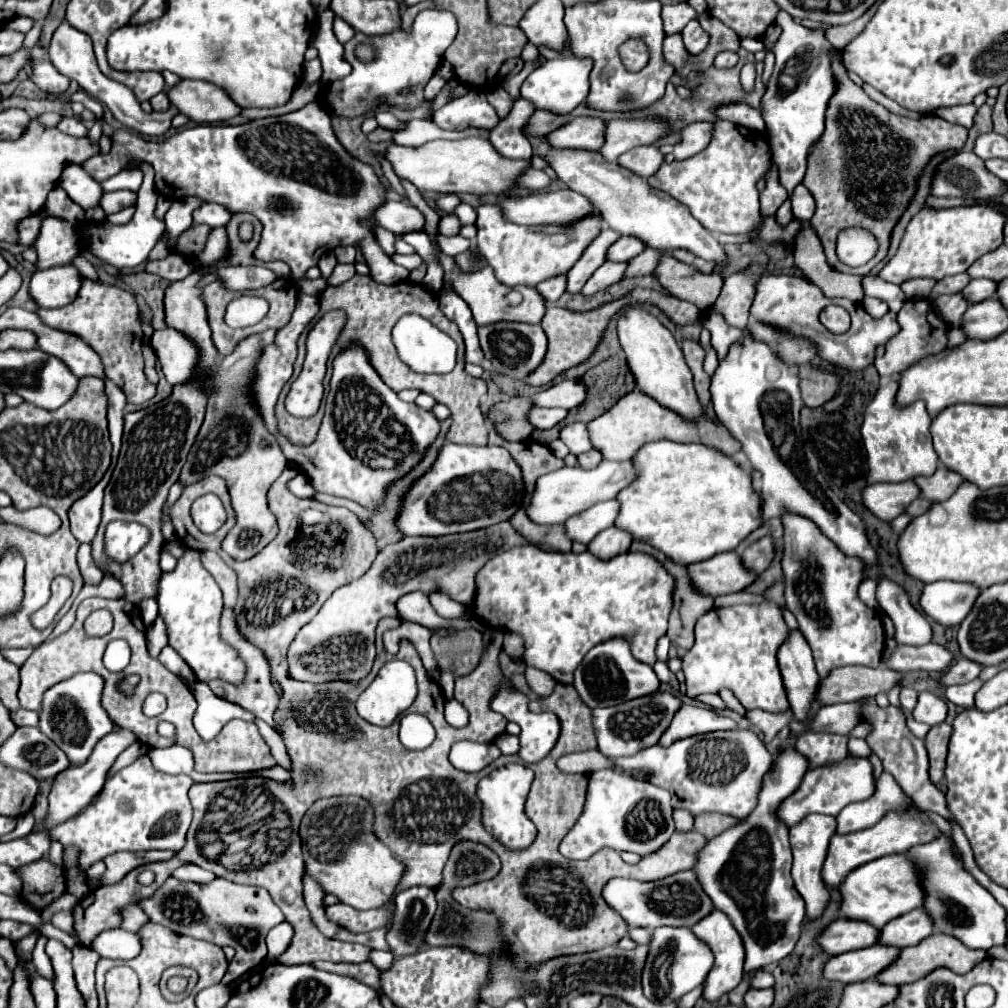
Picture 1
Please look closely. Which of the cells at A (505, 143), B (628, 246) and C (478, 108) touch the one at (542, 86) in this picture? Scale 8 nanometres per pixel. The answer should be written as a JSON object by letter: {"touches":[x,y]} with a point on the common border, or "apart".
{"A":{"touches":[529,100]},"B":"apart","C":"apart"}

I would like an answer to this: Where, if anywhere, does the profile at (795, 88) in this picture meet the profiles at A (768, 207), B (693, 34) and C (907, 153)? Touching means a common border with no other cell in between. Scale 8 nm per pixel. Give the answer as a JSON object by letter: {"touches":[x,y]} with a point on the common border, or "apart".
{"A":{"touches":[779,178]},"B":"apart","C":{"touches":[831,97]}}

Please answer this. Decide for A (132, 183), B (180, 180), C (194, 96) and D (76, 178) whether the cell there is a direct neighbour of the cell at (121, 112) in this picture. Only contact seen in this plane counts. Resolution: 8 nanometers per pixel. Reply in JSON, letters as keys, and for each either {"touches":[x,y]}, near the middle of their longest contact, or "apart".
{"A":"apart","B":{"touches":[130,129]},"C":{"touches":[176,107]},"D":"apart"}

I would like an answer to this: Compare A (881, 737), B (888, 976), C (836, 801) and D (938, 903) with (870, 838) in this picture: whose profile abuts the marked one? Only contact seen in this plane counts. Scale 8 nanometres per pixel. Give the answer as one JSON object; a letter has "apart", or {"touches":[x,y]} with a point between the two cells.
{"A":{"touches":[919,807]},"B":"apart","C":"apart","D":{"touches":[924,844]}}

